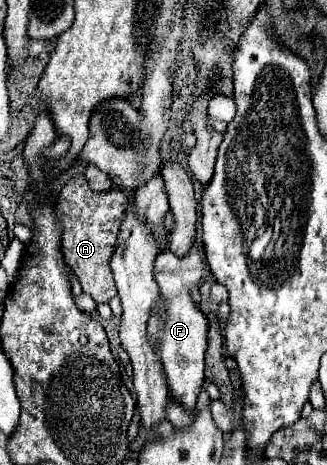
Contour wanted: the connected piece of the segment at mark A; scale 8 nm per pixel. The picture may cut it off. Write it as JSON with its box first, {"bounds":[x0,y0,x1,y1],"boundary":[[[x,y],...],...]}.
{"bounds":[57,176,129,304],"boundary":[[[85,176],[71,178],[59,198],[57,198],[57,218],[61,224],[61,252],[65,264],[77,274],[81,288],[89,294],[95,304],[105,304],[113,296],[117,296],[111,256],[117,246],[117,238],[121,232],[121,224],[125,220],[125,212],[129,208],[129,196],[123,190],[109,190],[103,194],[93,194]]]}

